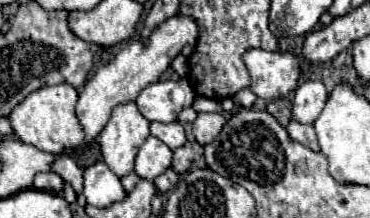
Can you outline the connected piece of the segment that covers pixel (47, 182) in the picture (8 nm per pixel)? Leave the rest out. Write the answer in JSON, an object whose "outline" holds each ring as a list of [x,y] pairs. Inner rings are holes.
{"outline":[[[43,172],[43,174],[37,174],[37,176],[35,176],[33,186],[35,186],[37,190],[43,190],[43,192],[59,194],[59,192],[61,192],[61,186],[63,186],[63,180],[61,180],[61,176],[55,174],[55,172]]]}

